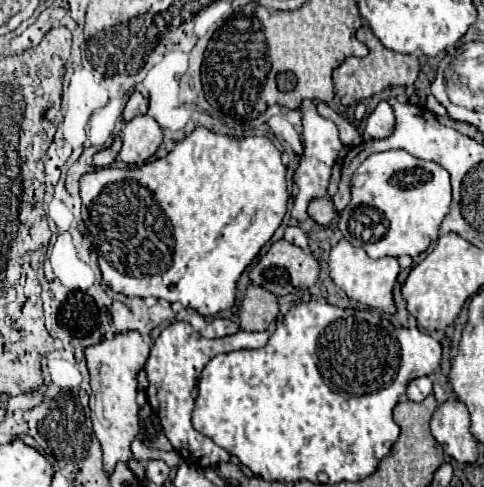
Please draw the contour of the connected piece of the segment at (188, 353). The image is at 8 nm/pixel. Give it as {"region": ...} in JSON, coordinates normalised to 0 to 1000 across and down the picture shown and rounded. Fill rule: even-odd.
{"region":[[[357,661],[329,686],[320,706],[312,710],[312,723],[308,723],[308,735],[300,747],[304,776],[308,776],[304,825],[312,830],[312,838],[333,858],[333,875],[337,875],[341,895],[349,899],[357,920],[374,932],[374,940],[386,953],[403,953],[411,961],[444,961],[452,949],[473,945],[473,932],[457,916],[448,916],[436,899],[411,891],[395,871],[395,846],[399,846],[395,805],[411,780],[415,760],[448,727],[502,719],[502,715],[539,715],[552,706],[552,698],[556,698],[556,678],[543,678],[543,682],[494,678],[477,690],[428,698],[407,678],[399,678],[395,665]]]}

